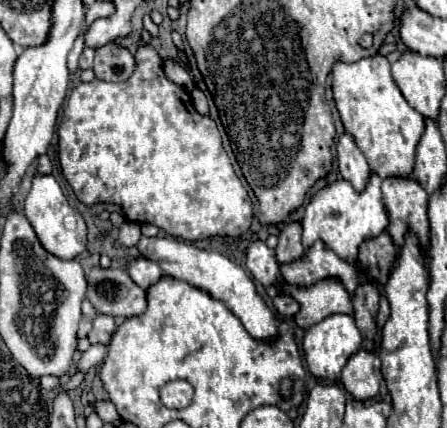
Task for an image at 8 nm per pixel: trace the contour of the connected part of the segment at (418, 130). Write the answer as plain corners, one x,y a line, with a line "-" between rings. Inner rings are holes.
385,55
365,57
357,63
337,61
333,67
333,97
345,131
353,135
369,167
379,177
409,175
415,163
415,149
425,131
425,121
415,111
391,77
391,63

